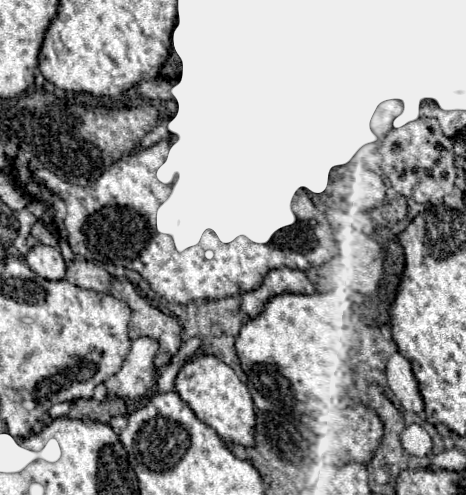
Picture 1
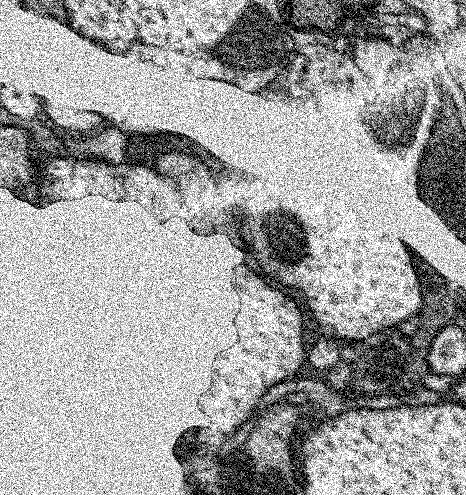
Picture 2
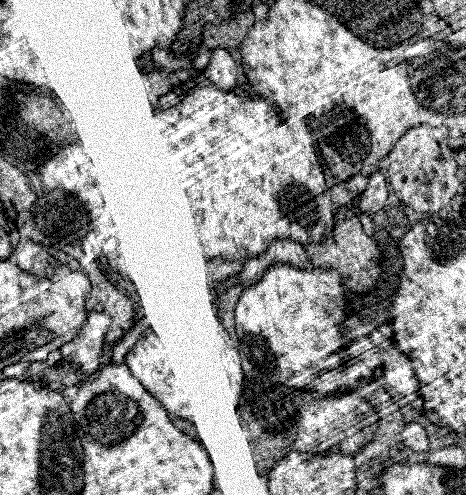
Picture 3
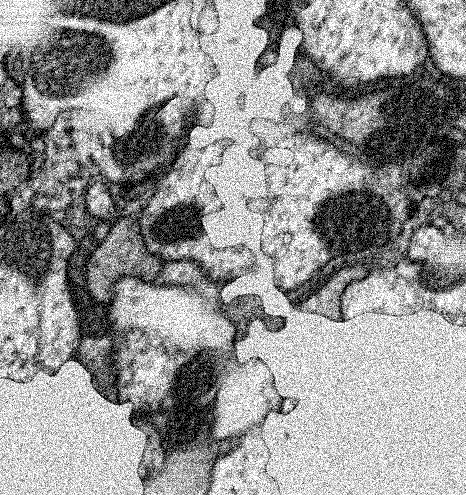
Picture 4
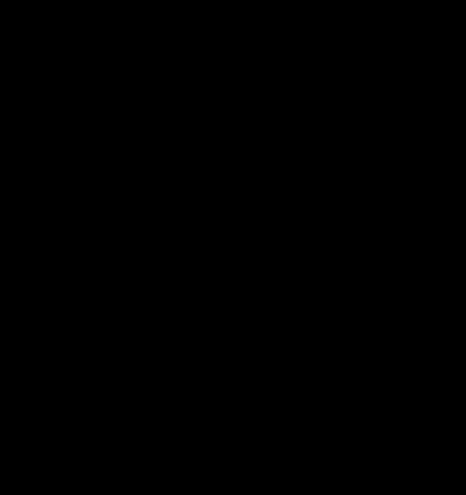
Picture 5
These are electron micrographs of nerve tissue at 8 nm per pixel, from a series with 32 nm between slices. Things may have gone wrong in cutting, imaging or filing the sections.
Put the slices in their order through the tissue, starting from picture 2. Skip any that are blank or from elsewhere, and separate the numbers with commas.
2, 4, 1, 3

